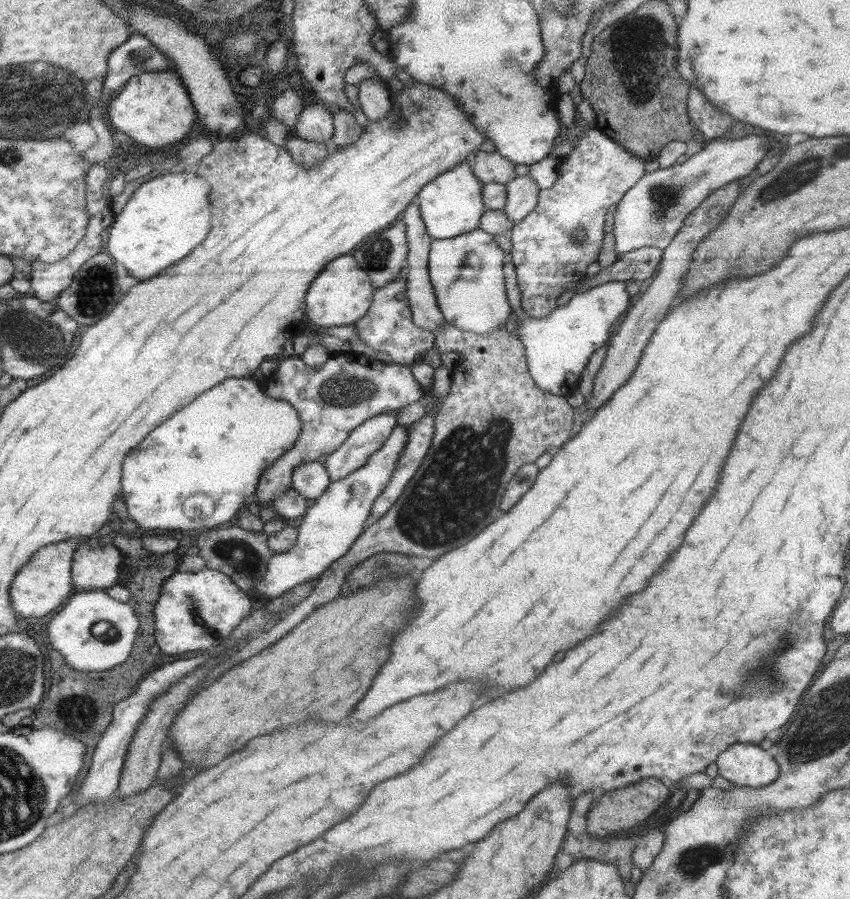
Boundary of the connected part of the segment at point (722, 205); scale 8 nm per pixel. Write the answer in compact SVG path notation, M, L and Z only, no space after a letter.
M734 181L729 182L710 193L708 198L704 199L686 217L686 220L683 220L682 227L672 237L672 242L663 250L663 258L660 259L658 274L654 276L646 291L635 298L635 304L629 306L609 338L609 342L606 344L608 346L606 358L602 367L598 370L598 374L594 377L592 394L589 396L588 405L586 406L588 410L598 410L632 376L638 362L640 362L644 348L646 348L650 337L654 334L656 326L660 325L660 322L674 305L676 295L684 284L682 277L686 275L690 267L694 249L698 249L698 245L704 241L706 234L716 228L716 225L722 223L722 219L730 213L732 205L736 203L738 197L740 197L740 184Z

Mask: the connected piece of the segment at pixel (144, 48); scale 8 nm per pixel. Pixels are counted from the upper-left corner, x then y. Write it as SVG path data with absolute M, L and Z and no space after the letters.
M140 33L130 35L124 44L110 52L108 72L103 79L106 93L122 88L133 76L142 72L160 72L168 68L168 58Z

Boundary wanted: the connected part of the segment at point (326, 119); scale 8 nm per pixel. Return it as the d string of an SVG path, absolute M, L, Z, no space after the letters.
M317 100L298 115L294 134L308 141L326 143L333 135L333 114L324 102Z

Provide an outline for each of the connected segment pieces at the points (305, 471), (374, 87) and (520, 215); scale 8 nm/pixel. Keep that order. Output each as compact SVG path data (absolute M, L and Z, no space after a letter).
M314 460L294 467L292 487L310 502L320 497L330 483L330 476L328 476L325 464Z
M380 77L364 79L359 84L360 106L369 121L382 119L392 107L392 91L387 80Z
M528 175L516 176L505 186L504 216L508 216L512 226L516 226L520 220L524 220L534 210L538 202L539 188Z

